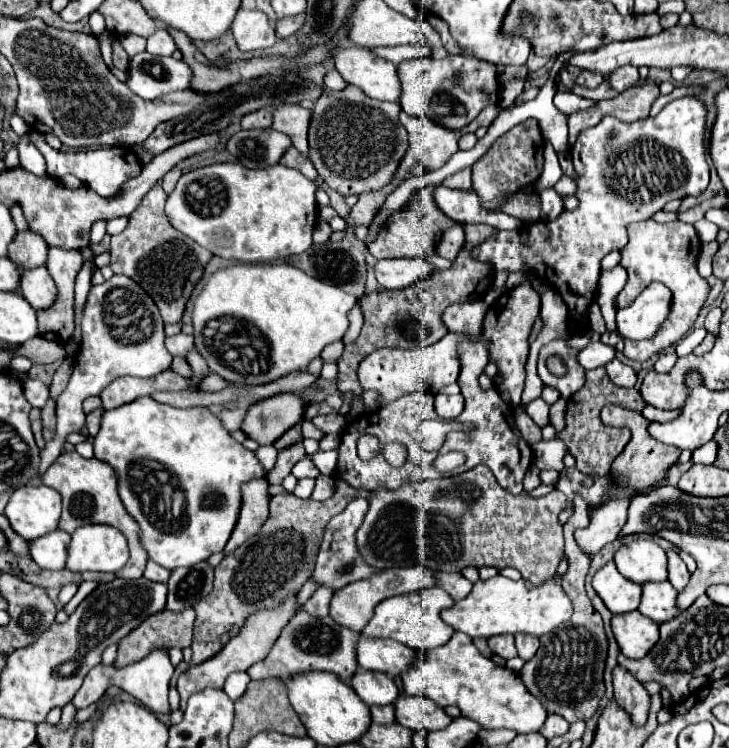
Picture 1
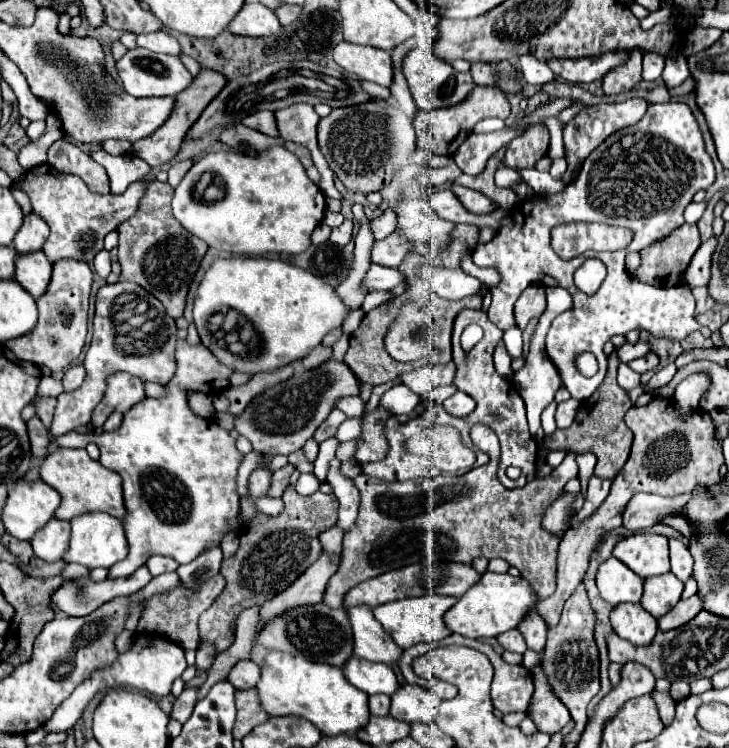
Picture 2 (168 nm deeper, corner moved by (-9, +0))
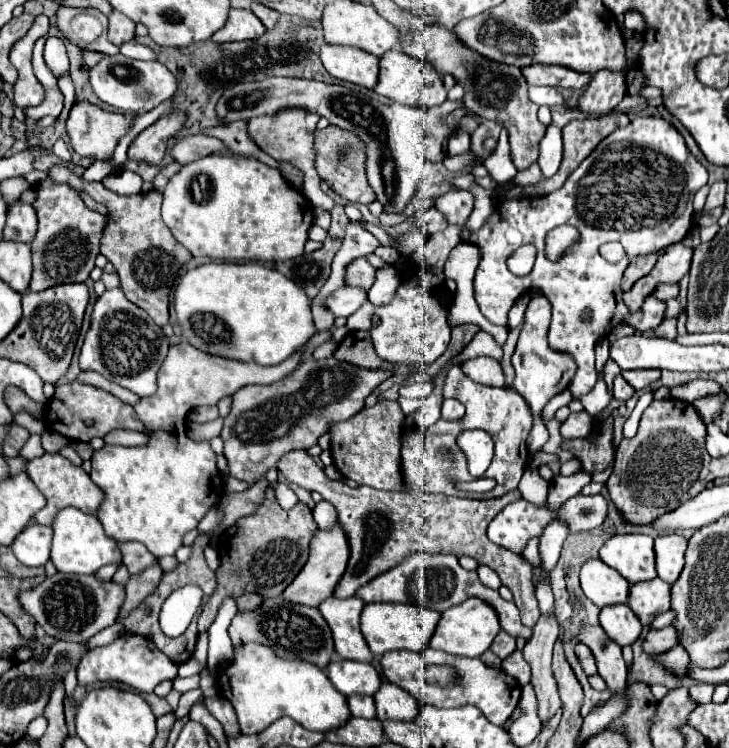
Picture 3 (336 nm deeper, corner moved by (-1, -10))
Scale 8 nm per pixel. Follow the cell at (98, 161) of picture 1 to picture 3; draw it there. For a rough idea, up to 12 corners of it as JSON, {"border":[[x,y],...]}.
{"border":[[131,170],[103,180],[117,194],[139,194],[143,180]]}

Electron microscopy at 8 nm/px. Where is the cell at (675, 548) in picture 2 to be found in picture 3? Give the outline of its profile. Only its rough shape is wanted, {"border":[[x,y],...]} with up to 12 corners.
{"border":[[655,538],[657,576],[673,584],[683,570],[689,538]]}

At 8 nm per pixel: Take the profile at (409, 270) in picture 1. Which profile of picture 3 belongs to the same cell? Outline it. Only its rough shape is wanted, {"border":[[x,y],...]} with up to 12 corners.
{"border":[[349,286],[335,290],[323,306],[335,318],[351,316],[367,294]]}

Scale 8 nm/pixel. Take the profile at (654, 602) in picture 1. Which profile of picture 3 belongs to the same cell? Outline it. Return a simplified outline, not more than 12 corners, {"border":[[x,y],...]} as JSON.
{"border":[[661,578],[629,588],[629,606],[641,624],[669,610]]}

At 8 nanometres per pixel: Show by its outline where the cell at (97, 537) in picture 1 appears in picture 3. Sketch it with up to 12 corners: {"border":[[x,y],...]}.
{"border":[[93,514],[55,516],[51,560],[59,572],[93,574],[121,562]]}

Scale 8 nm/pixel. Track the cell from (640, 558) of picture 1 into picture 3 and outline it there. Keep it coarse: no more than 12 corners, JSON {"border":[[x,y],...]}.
{"border":[[615,534],[599,558],[629,584],[651,580],[653,538]]}

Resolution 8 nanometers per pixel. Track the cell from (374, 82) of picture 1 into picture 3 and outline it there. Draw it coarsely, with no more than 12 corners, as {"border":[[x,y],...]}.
{"border":[[323,44],[331,76],[365,88],[379,78],[379,58],[359,48]]}

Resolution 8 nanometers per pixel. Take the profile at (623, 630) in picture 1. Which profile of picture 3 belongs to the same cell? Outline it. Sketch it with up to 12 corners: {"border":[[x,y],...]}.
{"border":[[627,604],[601,608],[599,624],[619,646],[633,644],[641,622]]}

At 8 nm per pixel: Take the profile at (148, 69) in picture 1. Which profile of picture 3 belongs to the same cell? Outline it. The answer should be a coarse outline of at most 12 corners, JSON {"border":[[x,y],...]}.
{"border":[[103,56],[89,70],[101,102],[145,114],[175,94],[161,62]]}

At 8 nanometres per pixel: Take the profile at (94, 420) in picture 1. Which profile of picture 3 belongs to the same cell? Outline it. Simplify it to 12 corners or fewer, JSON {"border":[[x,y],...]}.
{"border":[[113,430],[103,438],[115,446],[143,446],[147,434]]}

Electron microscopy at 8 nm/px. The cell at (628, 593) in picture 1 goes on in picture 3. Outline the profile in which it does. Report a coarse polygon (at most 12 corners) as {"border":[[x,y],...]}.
{"border":[[599,558],[581,590],[599,608],[627,602],[629,582]]}

